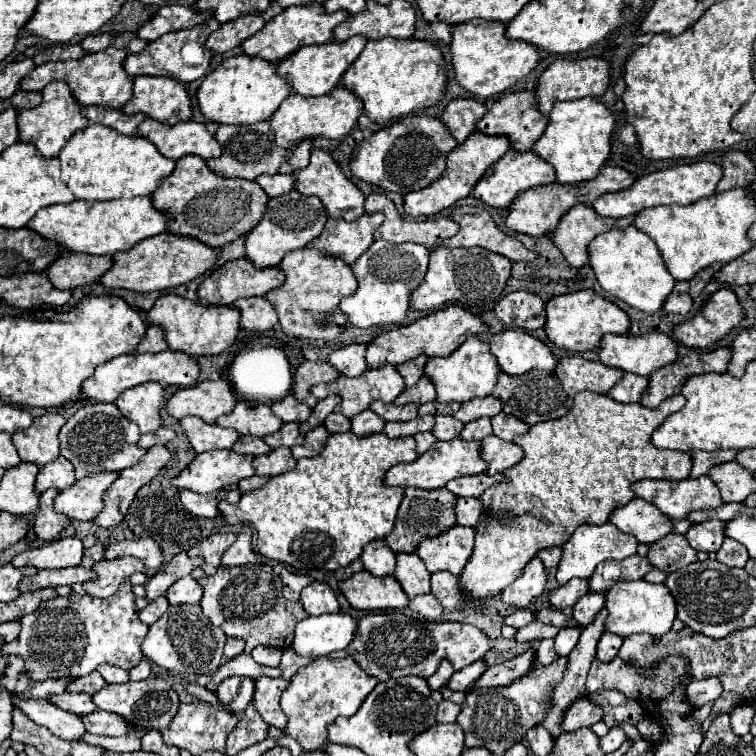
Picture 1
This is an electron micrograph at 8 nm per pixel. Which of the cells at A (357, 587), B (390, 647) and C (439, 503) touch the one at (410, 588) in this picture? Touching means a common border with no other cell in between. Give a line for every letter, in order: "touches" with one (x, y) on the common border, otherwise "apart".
A: touches (401, 587)
B: apart
C: touches (406, 553)

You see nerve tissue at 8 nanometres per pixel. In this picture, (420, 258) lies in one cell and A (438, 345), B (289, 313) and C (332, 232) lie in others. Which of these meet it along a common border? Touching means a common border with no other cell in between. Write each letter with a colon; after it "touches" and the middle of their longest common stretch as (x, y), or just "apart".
A: touches (394, 326)
B: touches (349, 296)
C: touches (364, 251)

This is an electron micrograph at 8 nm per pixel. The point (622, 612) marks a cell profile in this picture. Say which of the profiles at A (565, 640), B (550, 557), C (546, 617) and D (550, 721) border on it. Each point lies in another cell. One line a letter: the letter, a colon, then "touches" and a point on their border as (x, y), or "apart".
A: apart
B: apart
C: apart
D: touches (605, 618)

